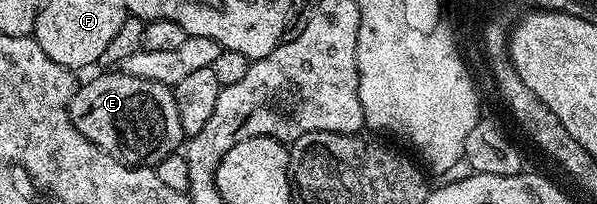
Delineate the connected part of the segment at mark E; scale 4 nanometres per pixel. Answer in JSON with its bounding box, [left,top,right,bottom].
[69,72,183,168]

